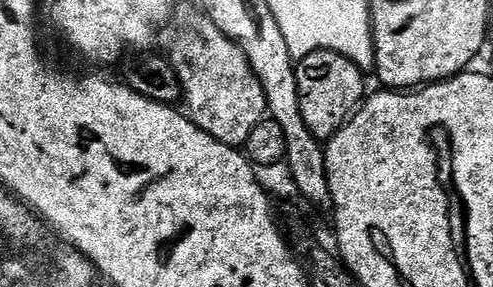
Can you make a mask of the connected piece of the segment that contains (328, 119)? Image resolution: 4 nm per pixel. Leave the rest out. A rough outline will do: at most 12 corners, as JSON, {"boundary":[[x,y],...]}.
{"boundary":[[334,51],[296,64],[299,109],[328,141],[366,98],[366,72]]}

